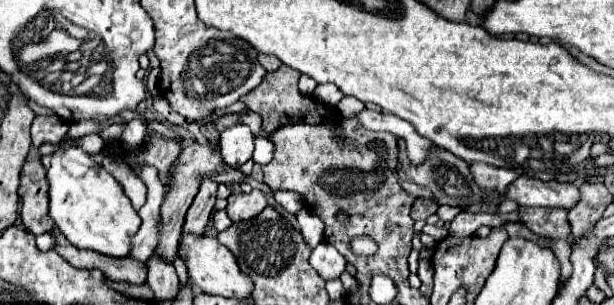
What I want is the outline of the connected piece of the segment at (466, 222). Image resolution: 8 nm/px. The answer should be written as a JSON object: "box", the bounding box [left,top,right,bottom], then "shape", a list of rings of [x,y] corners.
{"box":[449,210,506,237],"shape":[[[462,210],[451,222],[449,235],[454,237],[469,237],[481,226],[492,227],[492,224],[505,224],[506,221],[498,213],[472,213]]]}

